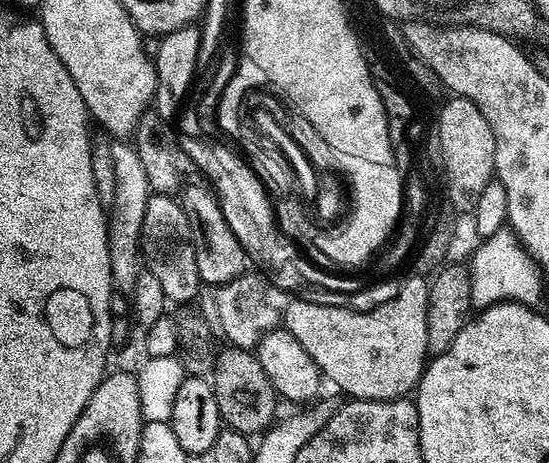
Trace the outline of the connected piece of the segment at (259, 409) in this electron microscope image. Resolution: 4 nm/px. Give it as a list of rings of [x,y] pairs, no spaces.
[[[231,345],[218,349],[211,381],[221,421],[228,429],[246,436],[257,436],[269,430],[275,418],[273,413],[277,410],[279,395],[271,380],[267,380],[267,372],[263,372],[263,364],[259,364],[253,350]]]

